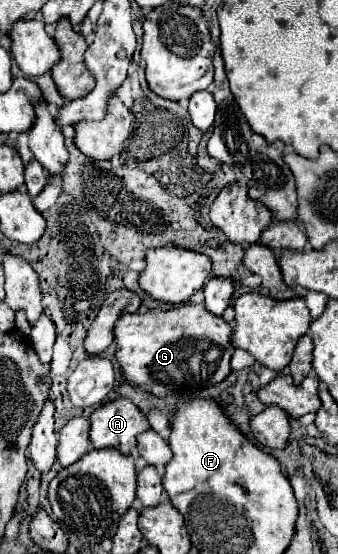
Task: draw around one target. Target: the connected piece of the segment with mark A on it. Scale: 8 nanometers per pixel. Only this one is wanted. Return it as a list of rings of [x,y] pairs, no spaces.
[[[130,399],[106,403],[90,417],[90,441],[94,449],[114,447],[120,453],[130,455],[136,449],[138,435],[148,429],[150,423],[146,415]]]

